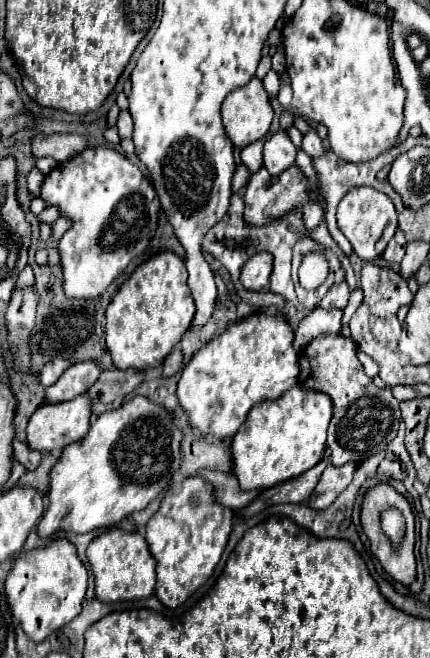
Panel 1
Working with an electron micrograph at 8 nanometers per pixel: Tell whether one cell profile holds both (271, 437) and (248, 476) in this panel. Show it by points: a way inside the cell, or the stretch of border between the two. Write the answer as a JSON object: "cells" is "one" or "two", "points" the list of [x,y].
{"cells":"one","points":[[248,471]]}

